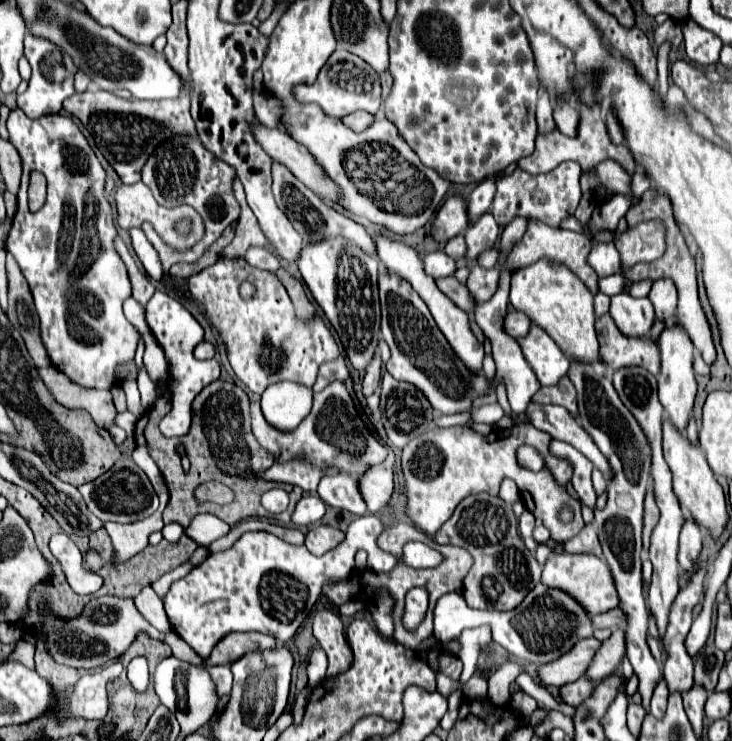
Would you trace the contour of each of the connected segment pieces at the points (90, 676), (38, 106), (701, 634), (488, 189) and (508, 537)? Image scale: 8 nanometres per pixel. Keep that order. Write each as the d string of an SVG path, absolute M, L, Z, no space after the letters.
M113 663L105 667L101 673L87 673L75 685L75 693L71 695L71 713L85 719L103 719L109 711L107 685L121 675L121 665Z
M25 35L25 57L31 63L33 75L29 79L27 91L23 95L17 95L19 109L23 109L33 119L59 113L61 103L75 93L73 75L77 73L77 67L73 65L71 57L65 55L59 47L55 47L47 39L39 39L39 37L33 37L33 35Z
M705 597L703 609L701 609L699 617L693 621L691 631L689 631L687 639L685 639L685 647L687 647L687 651L689 651L691 657L695 657L695 655L705 647L705 643L707 643L707 639L709 639L711 621L713 621L713 603L715 603L715 599L711 601L711 597L709 597L709 599Z
M501 173L495 175L495 177L491 177L491 179L485 179L485 181L479 183L479 185L475 187L475 191L469 195L467 213L469 213L469 221L471 221L471 223L473 223L475 219L479 219L483 213L489 211L489 207L491 207L491 203L493 203L493 197L495 197L495 183L497 183L499 177L501 177Z
M487 493L465 497L455 509L453 517L437 531L435 539L441 545L451 543L463 547L473 555L473 567L463 581L465 601L473 609L511 611L541 579L541 567L535 555L531 555L523 545L511 505L499 497Z

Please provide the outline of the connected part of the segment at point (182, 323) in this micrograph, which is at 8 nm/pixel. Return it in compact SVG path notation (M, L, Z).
M157 293L149 307L149 329L161 349L165 351L165 359L169 363L169 377L167 377L167 391L171 393L171 411L161 421L161 433L165 437L183 437L191 425L191 403L199 395L203 387L219 379L221 365L211 361L199 361L193 357L193 349L203 339L203 327L199 321L175 299L165 293Z

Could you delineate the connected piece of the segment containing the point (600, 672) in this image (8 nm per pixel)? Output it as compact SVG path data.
M615 629L611 639L603 641L601 649L597 651L593 663L587 669L587 675L595 681L607 679L611 671L619 669L623 657L625 657L625 635L623 635L623 629Z

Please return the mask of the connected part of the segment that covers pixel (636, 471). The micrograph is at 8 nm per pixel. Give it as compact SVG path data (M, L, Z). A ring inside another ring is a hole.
M571 363L569 379L575 383L577 401L579 401L579 421L583 429L593 437L599 451L609 459L613 467L613 479L609 483L609 499L603 509L595 509L595 525L599 531L599 541L603 555L613 571L615 587L619 591L621 609L627 615L627 659L633 665L635 675L639 677L639 693L643 697L643 707L649 707L655 683L663 679L663 673L653 659L647 645L647 607L641 589L641 529L643 529L643 499L651 473L651 445L643 435L643 429L633 419L631 411L621 403L617 391L609 377L605 377L593 365Z

